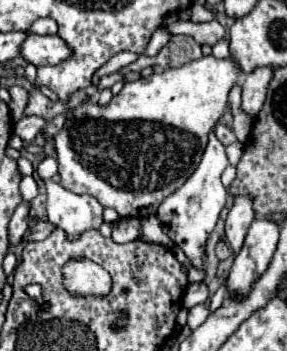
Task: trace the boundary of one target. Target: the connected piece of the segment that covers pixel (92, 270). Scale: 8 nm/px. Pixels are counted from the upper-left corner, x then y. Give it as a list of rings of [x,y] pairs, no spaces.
[[[89,259],[69,261],[63,275],[67,289],[75,295],[107,295],[111,291],[111,275]]]

